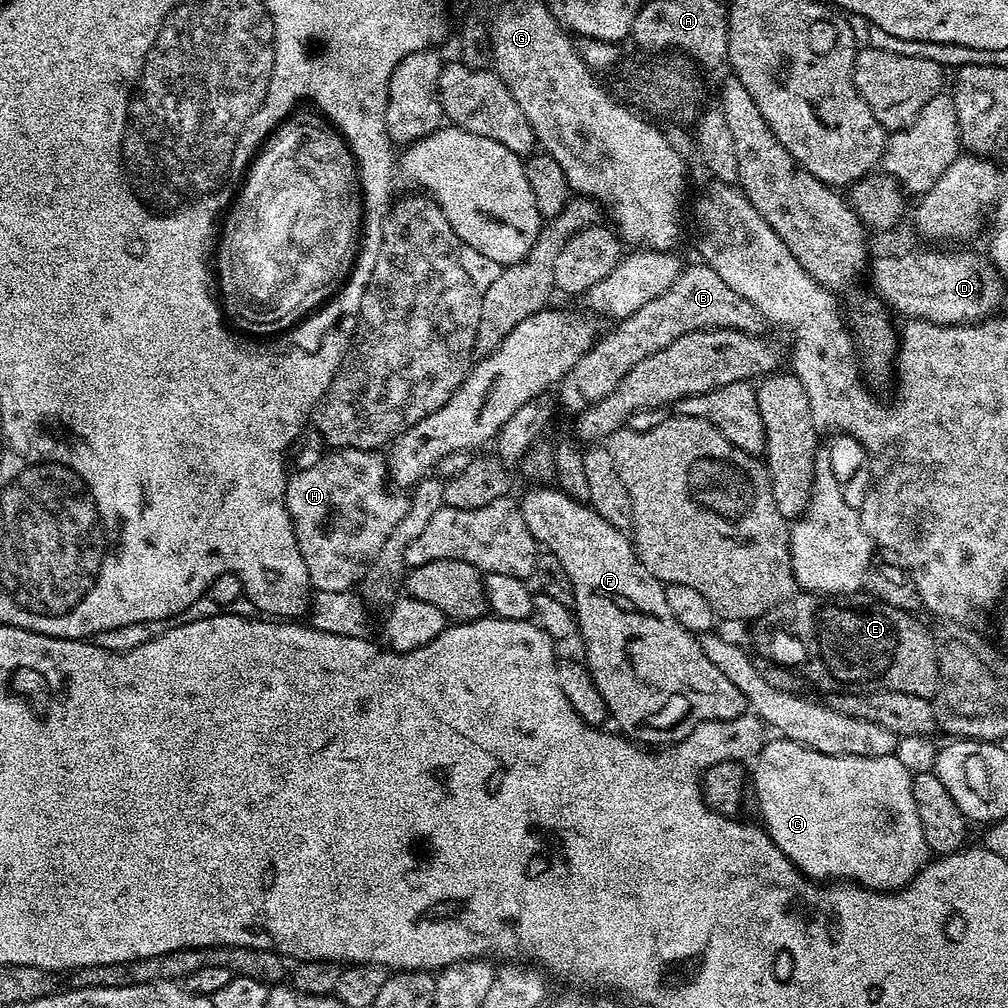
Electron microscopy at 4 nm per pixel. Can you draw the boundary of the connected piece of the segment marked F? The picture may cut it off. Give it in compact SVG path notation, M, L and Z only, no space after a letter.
M532 486L527 490L529 492L525 494L524 501L519 501L518 504L520 513L533 538L543 545L547 551L554 553L562 566L562 570L568 575L568 581L574 590L574 613L578 625L578 636L584 639L585 657L583 656L583 659L588 665L588 672L594 678L594 686L598 686L598 694L602 694L602 698L606 702L611 723L616 723L617 726L615 725L615 727L623 735L639 742L641 745L671 746L678 743L682 738L686 738L686 734L690 734L690 730L694 730L694 726L698 726L702 722L729 720L745 715L746 703L742 692L726 678L725 674L722 674L721 670L714 666L714 663L710 662L710 659L706 658L706 654L700 651L699 639L693 633L687 632L676 621L674 614L670 614L670 606L666 602L666 594L664 593L665 585L661 584L658 578L654 578L654 574L650 574L650 570L646 570L646 566L642 566L631 539L621 529L610 526L610 522L606 522L606 518L599 516L588 504L570 498L560 491L559 487Z

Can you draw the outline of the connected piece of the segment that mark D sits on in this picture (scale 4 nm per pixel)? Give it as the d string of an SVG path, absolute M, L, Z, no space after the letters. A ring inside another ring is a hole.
M904 252L901 256L880 256L871 261L870 273L872 272L872 288L877 297L893 313L901 312L904 318L911 318L913 320L929 320L935 324L975 324L981 320L987 320L999 313L1000 308L1004 304L1004 284L1006 284L1005 277L1000 275L1000 271L997 270L996 265L992 263L991 259L987 255L981 254L979 256L976 252Z

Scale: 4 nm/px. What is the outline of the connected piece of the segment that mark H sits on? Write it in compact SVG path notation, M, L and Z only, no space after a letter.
M338 448L315 460L309 468L289 475L284 504L292 519L298 550L306 562L308 583L316 592L355 589L374 558L378 558L378 550L382 550L394 526L398 526L406 514L409 497L390 487L388 462L380 455L379 451L367 448Z

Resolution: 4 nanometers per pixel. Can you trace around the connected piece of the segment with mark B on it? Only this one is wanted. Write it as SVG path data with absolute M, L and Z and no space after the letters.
M696 262L693 268L685 267L678 279L665 292L658 294L642 310L634 310L625 320L619 321L608 333L601 335L582 358L572 367L570 380L576 383L584 402L595 402L606 398L614 390L614 386L642 358L650 358L650 354L658 354L674 338L682 338L682 334L697 332L703 328L733 328L739 332L753 334L761 331L762 317L760 311L742 294L730 290L718 274L703 262Z

